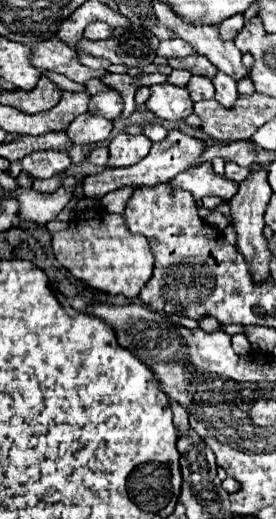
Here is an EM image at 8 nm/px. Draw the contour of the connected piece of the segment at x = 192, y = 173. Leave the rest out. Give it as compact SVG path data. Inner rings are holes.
M205 162L199 168L191 168L187 172L177 174L171 180L171 184L189 190L195 196L195 200L201 200L205 196L219 196L225 202L229 202L239 188L237 183L229 182L221 174L215 174L211 162Z

